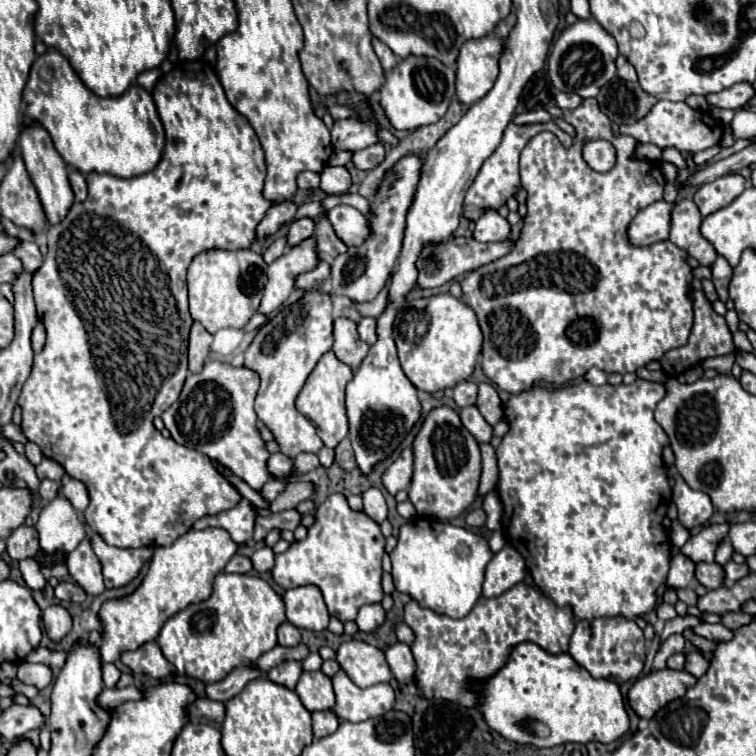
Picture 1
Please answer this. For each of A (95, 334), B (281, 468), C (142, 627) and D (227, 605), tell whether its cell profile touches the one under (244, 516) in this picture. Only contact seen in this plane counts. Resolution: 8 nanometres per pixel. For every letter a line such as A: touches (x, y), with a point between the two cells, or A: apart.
A: touches (216, 514)
B: apart
C: touches (222, 528)
D: apart

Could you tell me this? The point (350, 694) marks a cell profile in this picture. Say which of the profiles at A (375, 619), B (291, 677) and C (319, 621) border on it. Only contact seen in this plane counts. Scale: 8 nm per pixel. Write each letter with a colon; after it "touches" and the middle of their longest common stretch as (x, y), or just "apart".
A: apart
B: apart
C: apart

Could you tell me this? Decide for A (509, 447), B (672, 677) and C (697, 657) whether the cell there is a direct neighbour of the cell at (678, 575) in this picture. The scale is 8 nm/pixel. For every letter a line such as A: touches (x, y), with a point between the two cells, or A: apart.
A: touches (668, 570)
B: apart
C: apart

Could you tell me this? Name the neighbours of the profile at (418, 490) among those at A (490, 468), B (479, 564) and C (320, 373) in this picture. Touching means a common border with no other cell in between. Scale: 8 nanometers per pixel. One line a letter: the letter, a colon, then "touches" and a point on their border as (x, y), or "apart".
A: touches (480, 471)
B: touches (432, 517)
C: apart

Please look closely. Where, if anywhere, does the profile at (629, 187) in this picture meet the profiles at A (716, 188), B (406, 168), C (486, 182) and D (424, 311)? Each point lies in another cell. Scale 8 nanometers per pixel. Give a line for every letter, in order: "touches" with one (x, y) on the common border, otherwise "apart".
A: apart
B: apart
C: touches (535, 136)
D: touches (478, 324)

